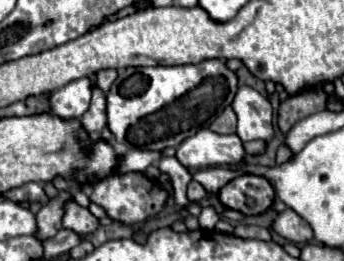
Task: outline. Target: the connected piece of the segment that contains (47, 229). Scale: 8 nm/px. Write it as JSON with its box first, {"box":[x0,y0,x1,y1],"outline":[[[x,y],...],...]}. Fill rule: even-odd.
{"box":[35,192,71,240],"outline":[[[59,192],[55,200],[51,200],[45,206],[41,206],[41,210],[37,212],[37,232],[35,232],[37,240],[47,240],[47,238],[55,236],[55,232],[61,230],[63,202],[67,198],[71,198],[67,192]]]}

